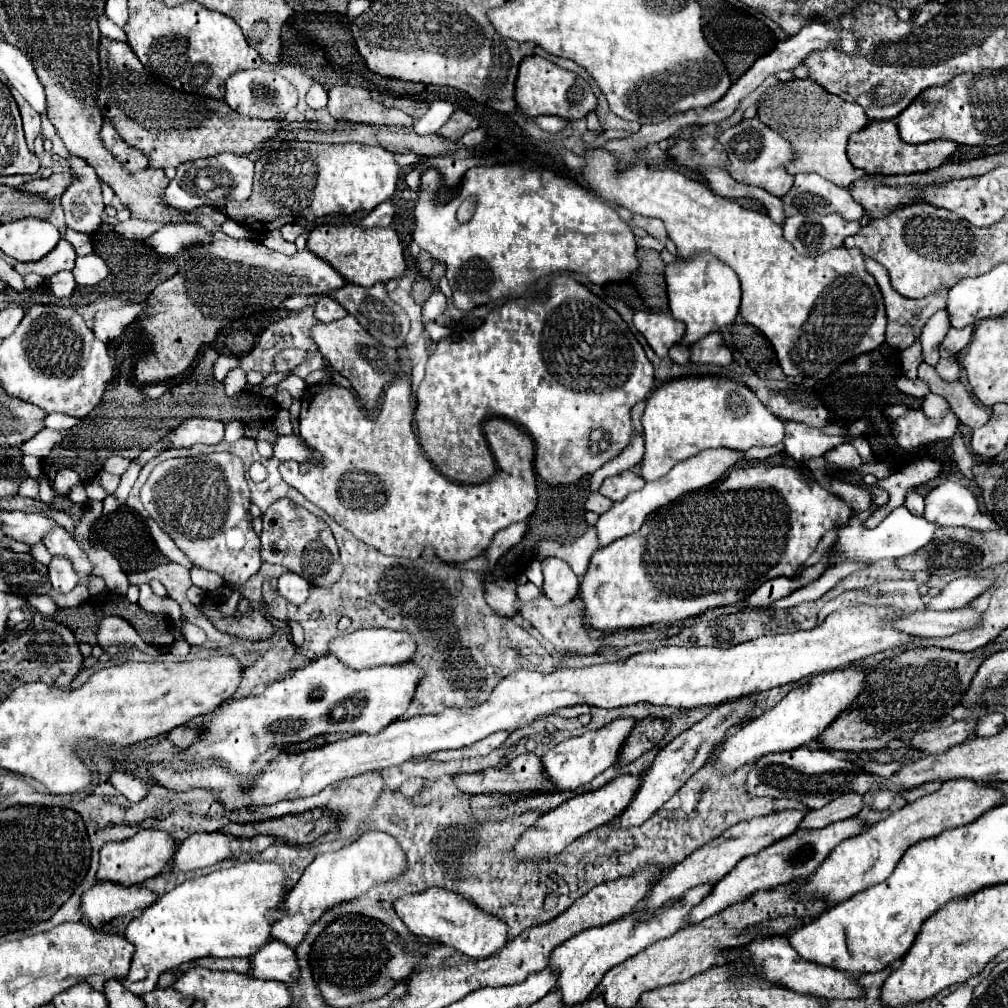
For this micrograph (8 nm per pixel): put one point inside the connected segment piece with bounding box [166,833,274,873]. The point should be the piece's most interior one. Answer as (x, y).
(202, 850)

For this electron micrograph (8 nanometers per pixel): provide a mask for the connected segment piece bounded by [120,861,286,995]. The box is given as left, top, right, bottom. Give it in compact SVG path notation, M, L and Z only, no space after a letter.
M248 861L238 863L230 869L212 871L208 875L184 881L176 889L160 897L140 917L128 923L124 937L132 941L136 951L132 957L130 973L124 979L120 979L120 983L128 987L134 995L140 995L156 987L160 973L182 963L190 963L202 957L250 957L252 953L256 953L256 949L260 949L260 945L264 945L264 941L270 941L268 911L278 907L284 901L284 897L284 871L274 863Z

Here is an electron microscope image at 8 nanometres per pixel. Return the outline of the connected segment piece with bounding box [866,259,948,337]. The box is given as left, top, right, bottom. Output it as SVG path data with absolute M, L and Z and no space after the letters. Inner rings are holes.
M866 259L866 265L880 285L880 291L882 291L882 297L884 297L884 303L886 303L888 319L890 321L902 321L902 323L910 321L916 327L914 329L916 337L920 335L920 329L924 327L924 321L928 321L928 317L932 317L936 311L946 307L948 289L940 289L940 291L934 291L932 295L926 295L922 299L912 301L912 299L906 299L906 297L898 295L892 289L888 273L880 263L876 263L872 259Z

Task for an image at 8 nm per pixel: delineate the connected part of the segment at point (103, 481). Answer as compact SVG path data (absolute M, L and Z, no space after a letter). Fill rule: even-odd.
M100 473L100 485L104 487L106 493L114 493L116 487L118 487L118 483L120 483L120 477L110 475L110 473Z

